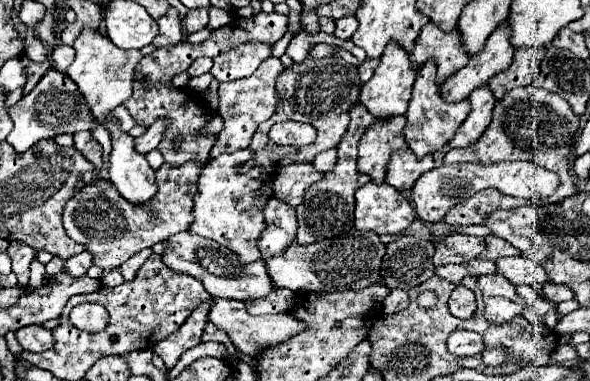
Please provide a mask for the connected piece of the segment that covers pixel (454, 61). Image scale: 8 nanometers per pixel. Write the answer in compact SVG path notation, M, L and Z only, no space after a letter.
M428 23L428 25L424 25L424 29L420 31L420 37L416 39L416 47L414 47L414 53L410 55L410 59L412 59L412 65L416 71L420 71L422 65L428 59L432 59L438 69L436 85L442 85L452 73L460 71L462 65L470 57L464 51L464 47L460 45L460 33L456 29L450 33L442 33L440 29L436 29L434 23Z

